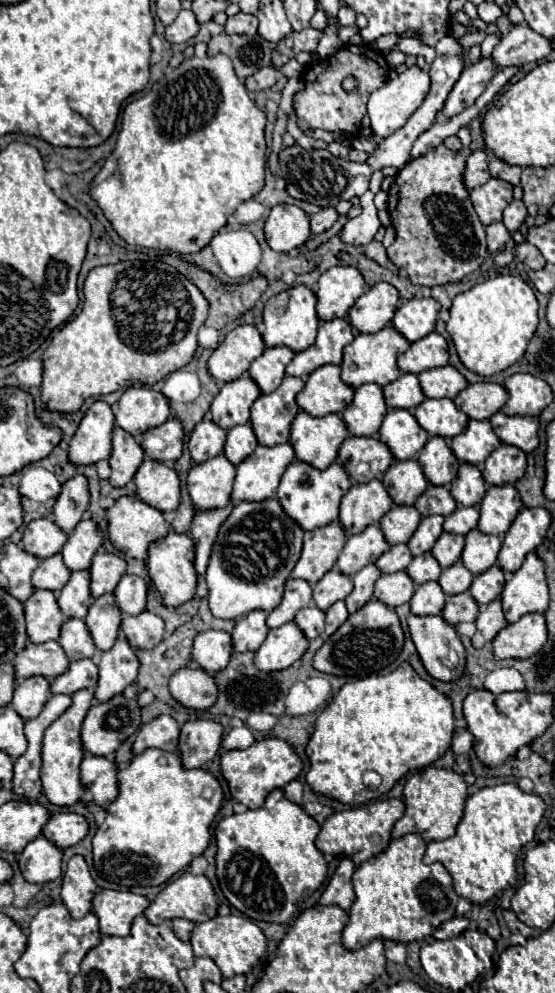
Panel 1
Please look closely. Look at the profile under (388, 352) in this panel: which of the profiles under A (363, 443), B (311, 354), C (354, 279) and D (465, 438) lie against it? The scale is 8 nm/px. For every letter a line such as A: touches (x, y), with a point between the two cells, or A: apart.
A: apart
B: touches (345, 346)
C: apart
D: apart

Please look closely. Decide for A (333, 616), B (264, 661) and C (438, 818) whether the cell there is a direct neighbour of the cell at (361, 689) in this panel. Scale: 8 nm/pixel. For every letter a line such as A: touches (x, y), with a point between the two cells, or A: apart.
A: apart
B: apart
C: touches (423, 768)

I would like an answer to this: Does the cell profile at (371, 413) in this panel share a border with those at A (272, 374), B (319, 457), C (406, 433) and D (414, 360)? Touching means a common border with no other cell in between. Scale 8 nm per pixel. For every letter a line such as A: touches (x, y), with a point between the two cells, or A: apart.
A: apart
B: touches (345, 423)
C: touches (382, 421)
D: apart

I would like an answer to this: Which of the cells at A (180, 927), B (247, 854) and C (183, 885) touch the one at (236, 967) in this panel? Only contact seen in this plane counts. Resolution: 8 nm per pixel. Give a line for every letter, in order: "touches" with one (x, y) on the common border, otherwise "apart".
A: touches (191, 932)
B: touches (248, 917)
C: touches (205, 921)

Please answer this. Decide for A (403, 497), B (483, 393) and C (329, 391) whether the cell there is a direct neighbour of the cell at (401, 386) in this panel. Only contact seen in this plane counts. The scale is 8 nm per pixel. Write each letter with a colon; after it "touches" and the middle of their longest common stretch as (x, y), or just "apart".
A: apart
B: apart
C: apart

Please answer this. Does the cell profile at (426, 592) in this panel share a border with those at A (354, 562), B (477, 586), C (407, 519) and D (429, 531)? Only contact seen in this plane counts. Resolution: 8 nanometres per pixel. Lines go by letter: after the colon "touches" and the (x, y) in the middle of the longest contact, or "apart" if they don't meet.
A: apart
B: apart
C: apart
D: apart

